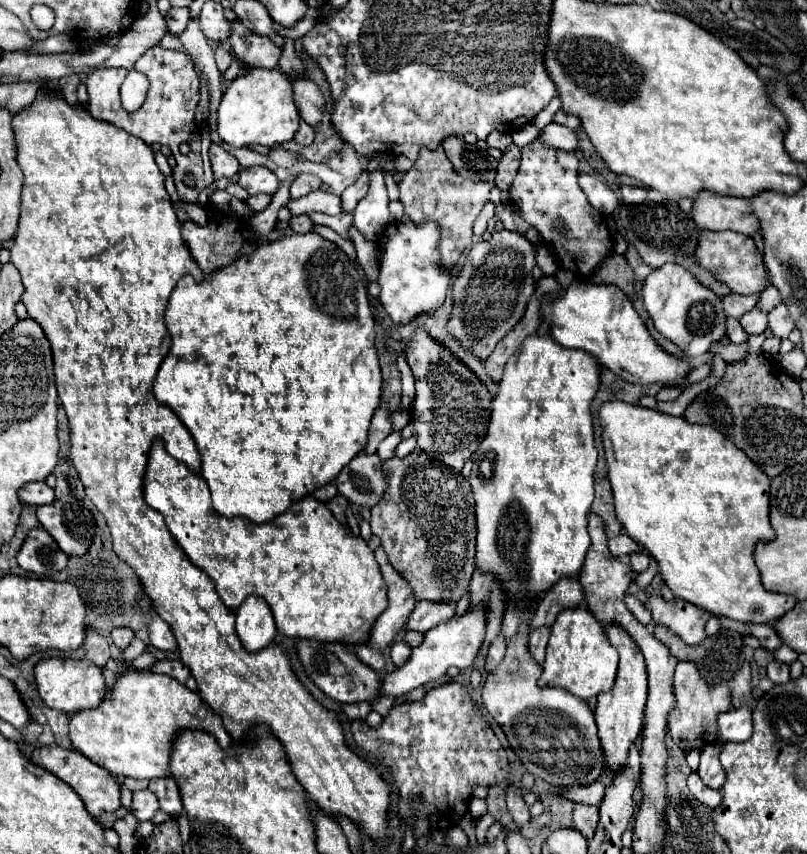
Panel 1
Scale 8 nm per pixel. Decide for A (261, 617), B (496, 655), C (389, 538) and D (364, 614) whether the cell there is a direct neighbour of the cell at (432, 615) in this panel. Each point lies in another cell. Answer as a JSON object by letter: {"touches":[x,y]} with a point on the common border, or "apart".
{"A":"apart","B":"apart","C":{"touches":[436,601]},"D":"apart"}

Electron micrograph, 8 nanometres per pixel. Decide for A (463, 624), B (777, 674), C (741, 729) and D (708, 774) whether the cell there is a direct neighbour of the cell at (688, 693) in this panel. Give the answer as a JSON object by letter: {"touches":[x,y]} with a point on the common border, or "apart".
{"A":"apart","B":"apart","C":{"touches":[717,723]},"D":{"touches":[709,744]}}

